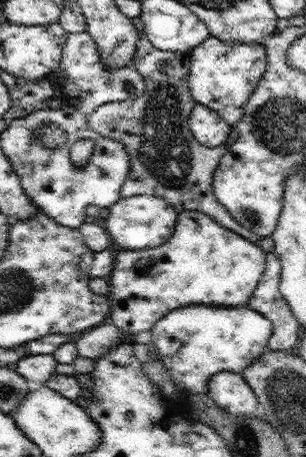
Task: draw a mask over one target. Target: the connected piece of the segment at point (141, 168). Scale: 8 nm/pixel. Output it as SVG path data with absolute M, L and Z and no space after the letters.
M141 17L132 18L139 35L131 64L144 76L144 93L137 98L110 101L100 105L88 118L88 126L98 134L114 138L126 146L130 156L130 173L121 189L121 197L138 194L164 198L174 211L202 210L216 222L250 241L259 243L261 237L240 225L218 201L213 190L214 172L228 151L225 143L218 147L204 147L189 128L192 108L197 104L190 93L188 77L190 52L162 52L154 48L144 33Z

